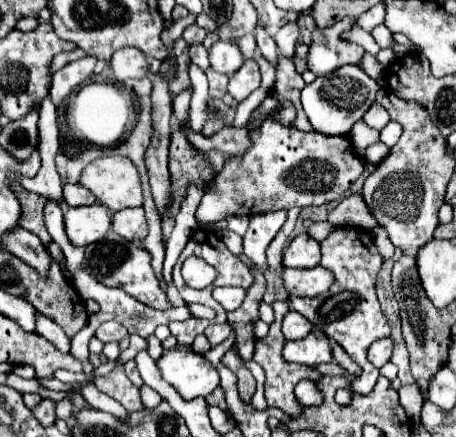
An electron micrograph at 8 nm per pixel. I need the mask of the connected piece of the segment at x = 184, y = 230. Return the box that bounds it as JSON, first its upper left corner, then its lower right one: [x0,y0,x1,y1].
[163,187,203,283]

